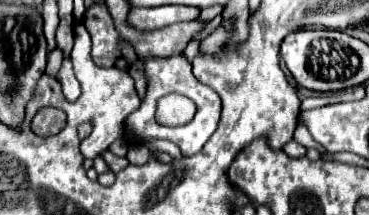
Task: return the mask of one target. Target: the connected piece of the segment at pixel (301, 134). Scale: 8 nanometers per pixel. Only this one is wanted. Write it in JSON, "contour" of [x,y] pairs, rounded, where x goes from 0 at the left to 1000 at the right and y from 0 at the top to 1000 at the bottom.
{"contour":[[[821,577],[805,581],[805,591],[797,609],[797,647],[810,670],[824,679],[829,693],[854,688],[854,693],[864,698],[870,712],[886,707],[867,670],[862,670],[862,665],[856,665],[856,656],[851,656],[851,647],[846,642],[846,633],[837,619],[832,591]]]}

